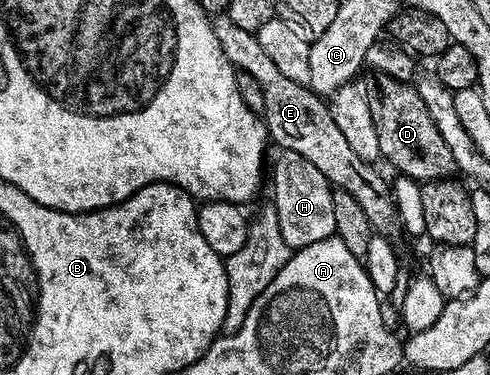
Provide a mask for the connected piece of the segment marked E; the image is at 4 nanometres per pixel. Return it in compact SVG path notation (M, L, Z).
M229 16L215 17L213 24L216 40L220 40L220 48L224 48L224 56L228 56L228 60L243 75L246 73L262 93L261 113L264 115L269 141L273 145L275 142L275 147L283 150L300 152L304 160L316 164L316 168L324 172L334 190L348 192L348 196L352 196L352 200L364 208L364 216L368 216L371 227L379 235L389 235L394 222L396 226L396 207L388 182L374 171L375 167L371 163L360 160L360 156L352 152L348 140L344 140L340 128L336 128L336 120L332 120L329 105L309 86L288 80L276 68L276 64L272 64L272 60L264 53L264 48L260 48L260 40L255 31L232 24Z

